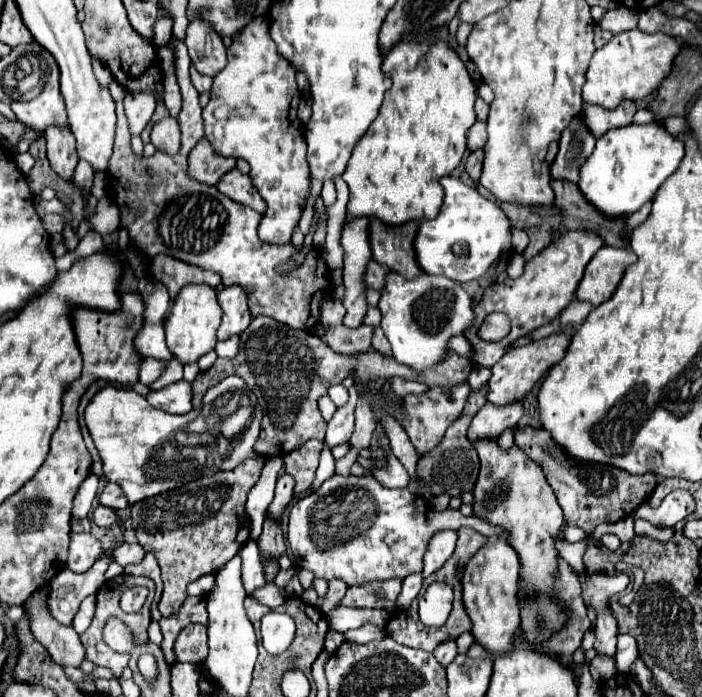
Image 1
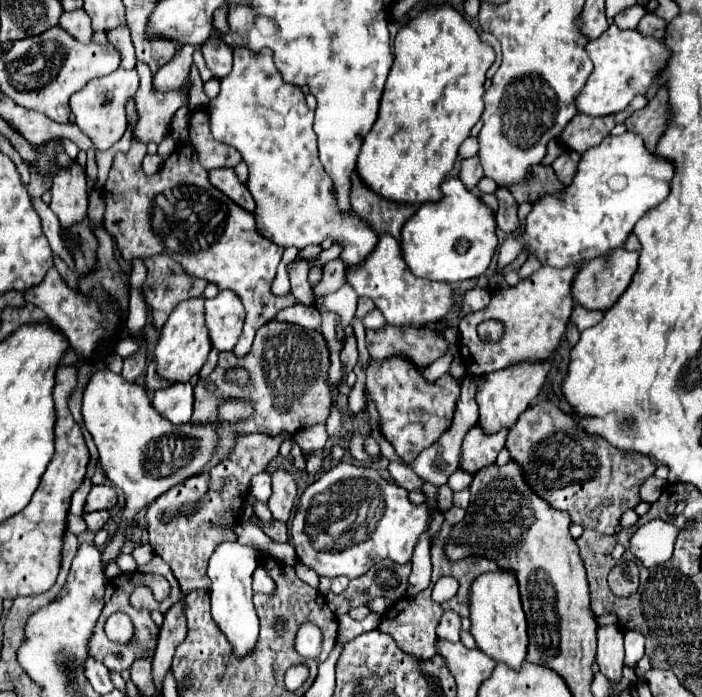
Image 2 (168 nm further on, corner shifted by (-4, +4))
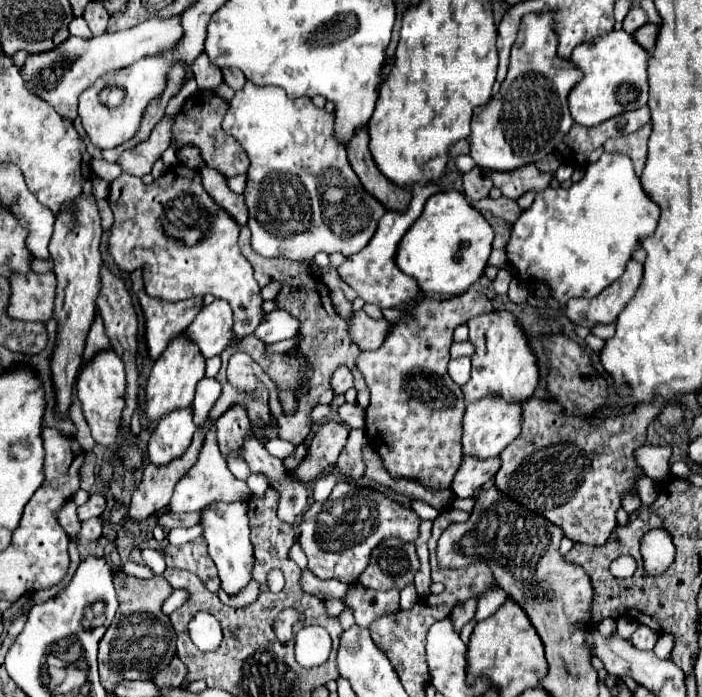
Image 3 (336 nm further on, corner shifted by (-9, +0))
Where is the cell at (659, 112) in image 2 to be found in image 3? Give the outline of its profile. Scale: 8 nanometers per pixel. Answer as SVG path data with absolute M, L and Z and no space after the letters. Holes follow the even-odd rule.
M652 123L640 127L638 131L618 137L618 139L608 139L604 143L606 151L616 151L616 153L624 153L628 157L632 157L636 173L640 175L644 165L646 165L646 157L648 157L648 137L652 133Z

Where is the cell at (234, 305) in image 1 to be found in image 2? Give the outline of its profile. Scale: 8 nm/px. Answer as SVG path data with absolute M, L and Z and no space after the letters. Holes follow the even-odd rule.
M219 291L213 299L205 299L205 325L217 351L235 347L243 321L245 309L233 291Z

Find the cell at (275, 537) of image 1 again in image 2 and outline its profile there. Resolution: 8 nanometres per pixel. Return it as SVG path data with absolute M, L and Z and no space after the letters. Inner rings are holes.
M273 469L271 481L273 481L273 493L267 501L269 511L273 513L275 519L287 521L293 509L293 501L297 497L297 481L293 473L289 473L287 469Z

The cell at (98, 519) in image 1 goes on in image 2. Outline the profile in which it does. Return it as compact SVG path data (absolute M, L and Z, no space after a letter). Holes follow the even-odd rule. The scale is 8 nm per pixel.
M93 511L93 513L83 515L83 519L87 523L87 531L99 531L109 521L109 511Z

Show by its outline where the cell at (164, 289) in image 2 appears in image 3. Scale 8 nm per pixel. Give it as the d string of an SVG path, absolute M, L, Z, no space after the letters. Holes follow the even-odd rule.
M142 269L132 271L130 279L132 279L132 289L138 295L138 301L144 309L146 343L148 343L150 357L158 359L160 353L170 343L170 339L174 335L178 335L180 331L184 331L194 321L194 317L202 309L202 297L192 297L192 299L186 299L186 301L168 303L168 301L150 297L144 291Z

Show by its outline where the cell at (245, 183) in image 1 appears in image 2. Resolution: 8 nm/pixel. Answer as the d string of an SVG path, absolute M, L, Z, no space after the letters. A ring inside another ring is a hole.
M211 169L209 171L209 181L213 187L217 187L221 193L225 193L231 201L235 201L239 207L247 209L253 213L255 201L249 193L249 189L237 179L233 169Z

